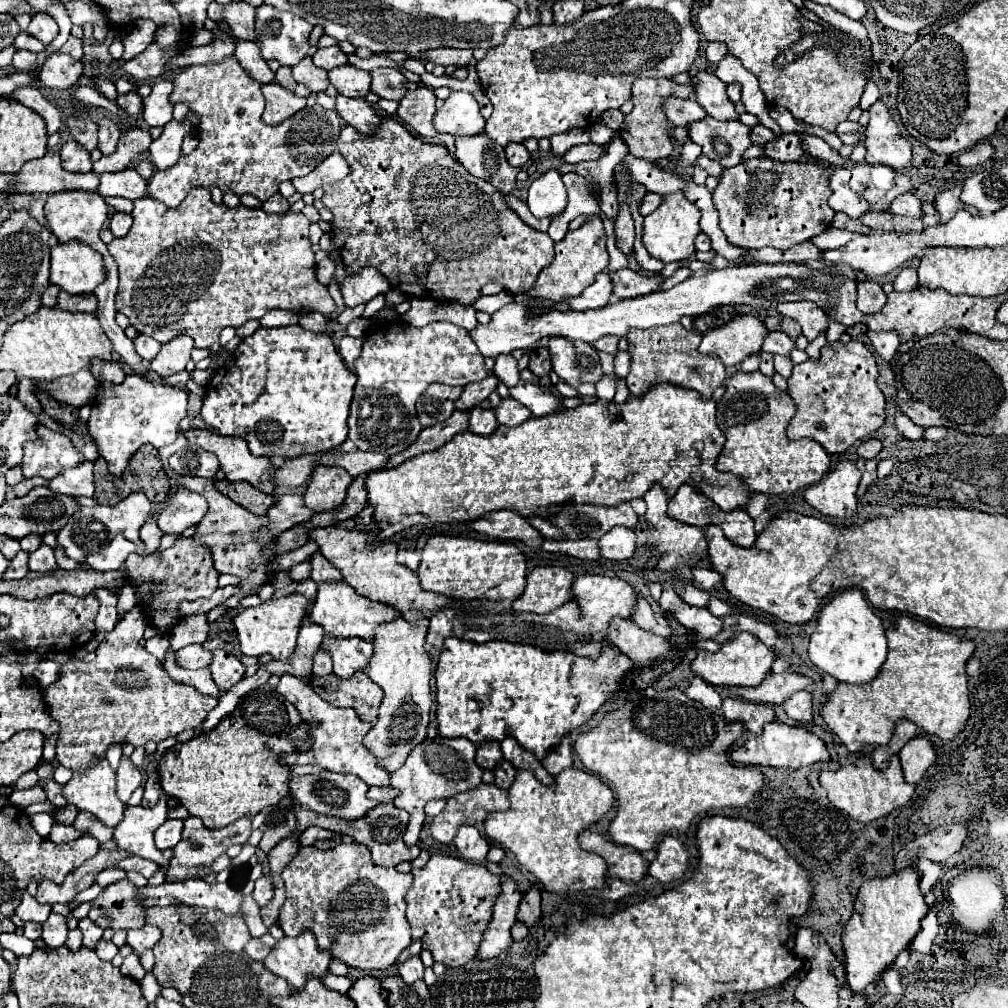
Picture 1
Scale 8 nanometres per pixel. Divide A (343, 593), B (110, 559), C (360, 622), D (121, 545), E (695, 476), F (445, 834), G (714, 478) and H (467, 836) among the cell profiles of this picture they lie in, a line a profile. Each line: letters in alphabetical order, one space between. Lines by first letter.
A C
B D
E G
F
H

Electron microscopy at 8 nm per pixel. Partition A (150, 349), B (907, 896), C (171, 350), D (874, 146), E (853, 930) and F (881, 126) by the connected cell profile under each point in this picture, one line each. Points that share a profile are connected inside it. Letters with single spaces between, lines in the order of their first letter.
A
B E
C
D F

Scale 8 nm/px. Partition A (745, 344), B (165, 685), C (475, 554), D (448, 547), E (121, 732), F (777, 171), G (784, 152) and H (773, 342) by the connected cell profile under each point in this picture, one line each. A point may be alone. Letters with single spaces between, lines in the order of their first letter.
A
B E
C D
F
G
H

